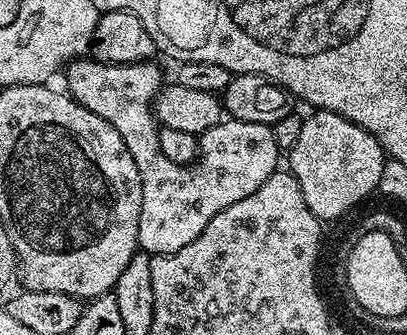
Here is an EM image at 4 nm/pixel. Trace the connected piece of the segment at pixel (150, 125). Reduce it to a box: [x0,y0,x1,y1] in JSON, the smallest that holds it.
[63,59,279,255]

